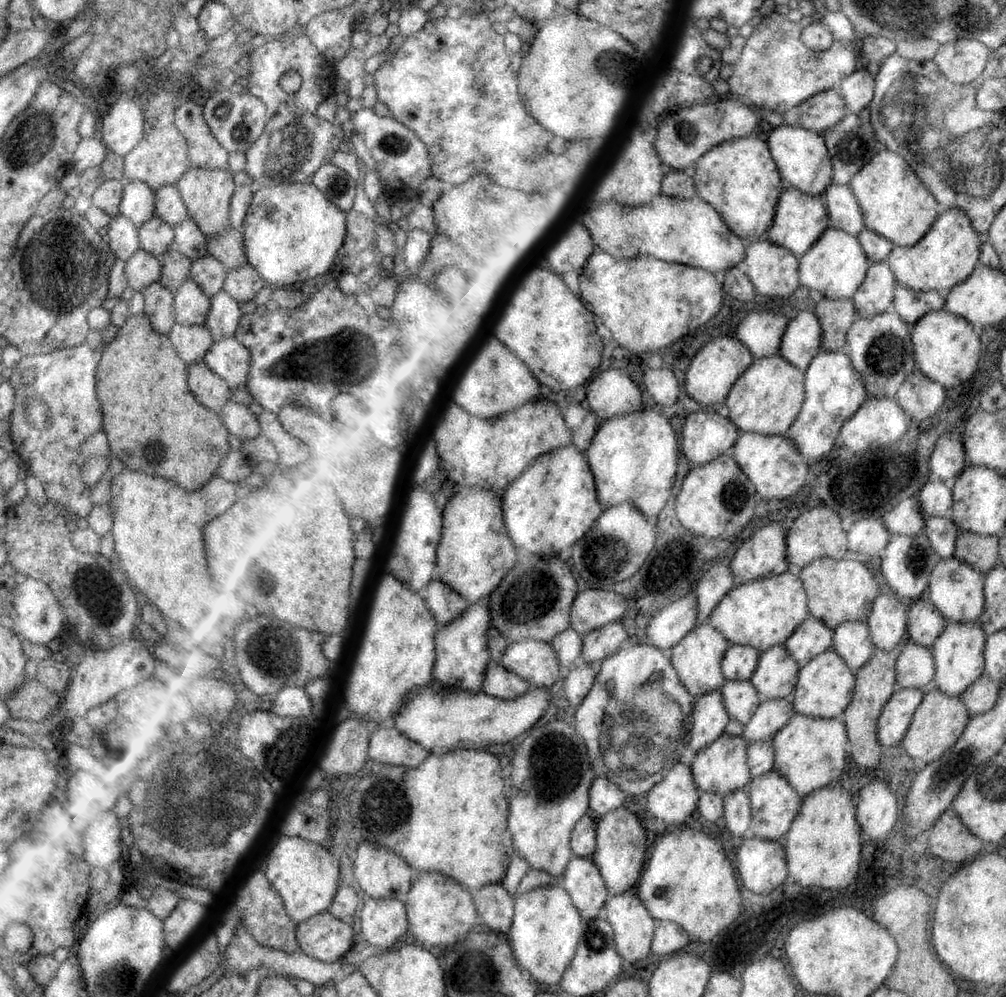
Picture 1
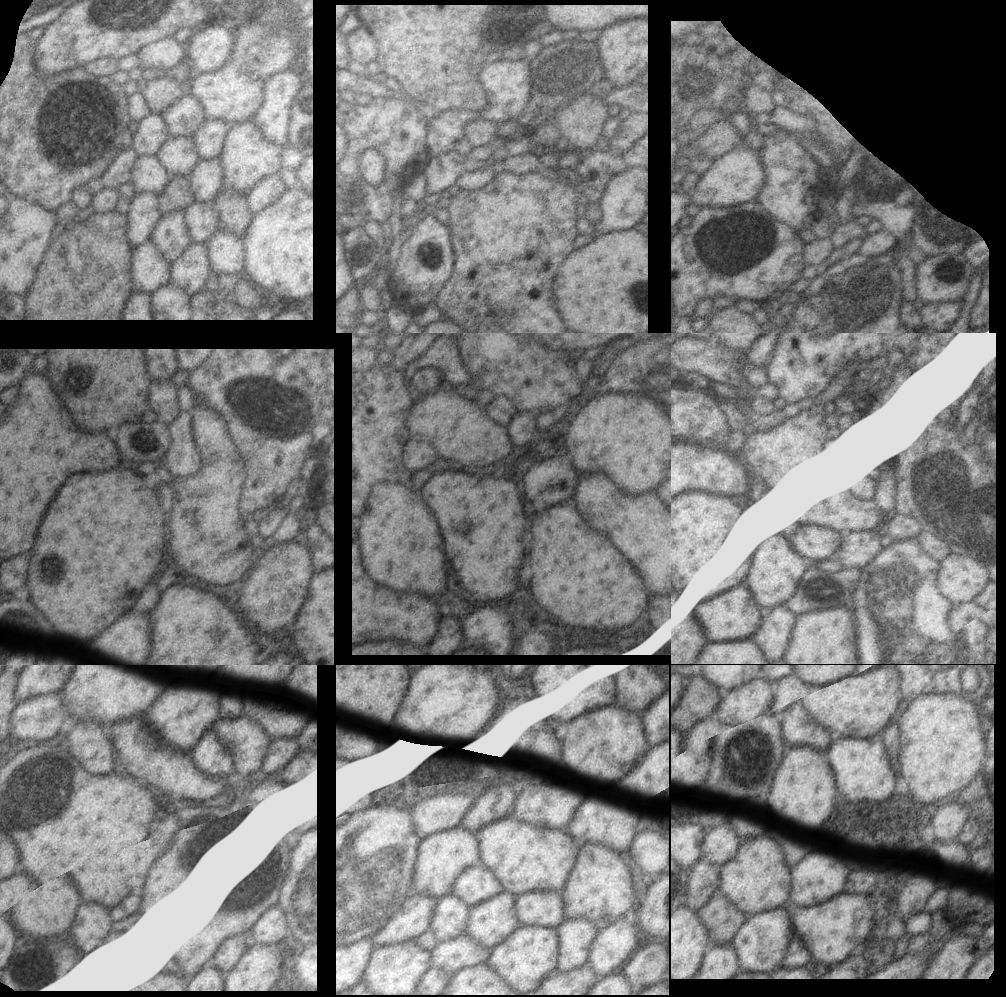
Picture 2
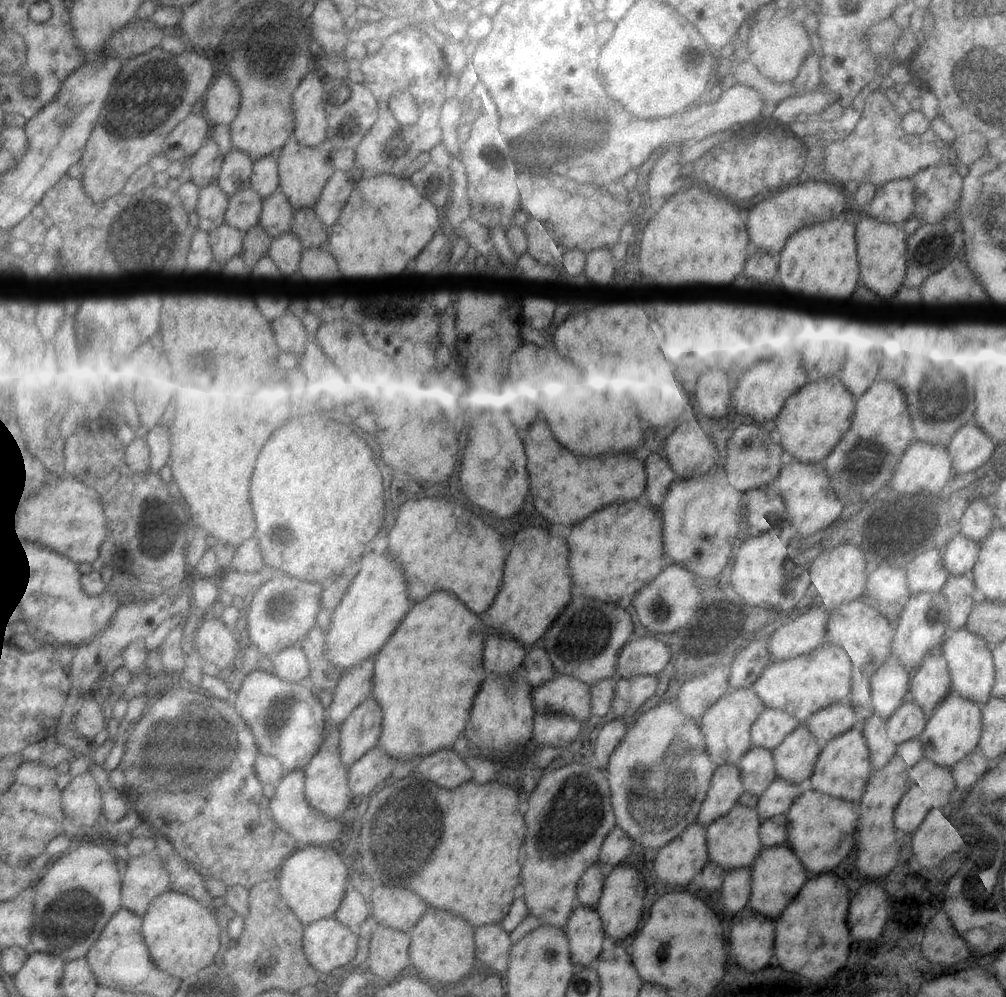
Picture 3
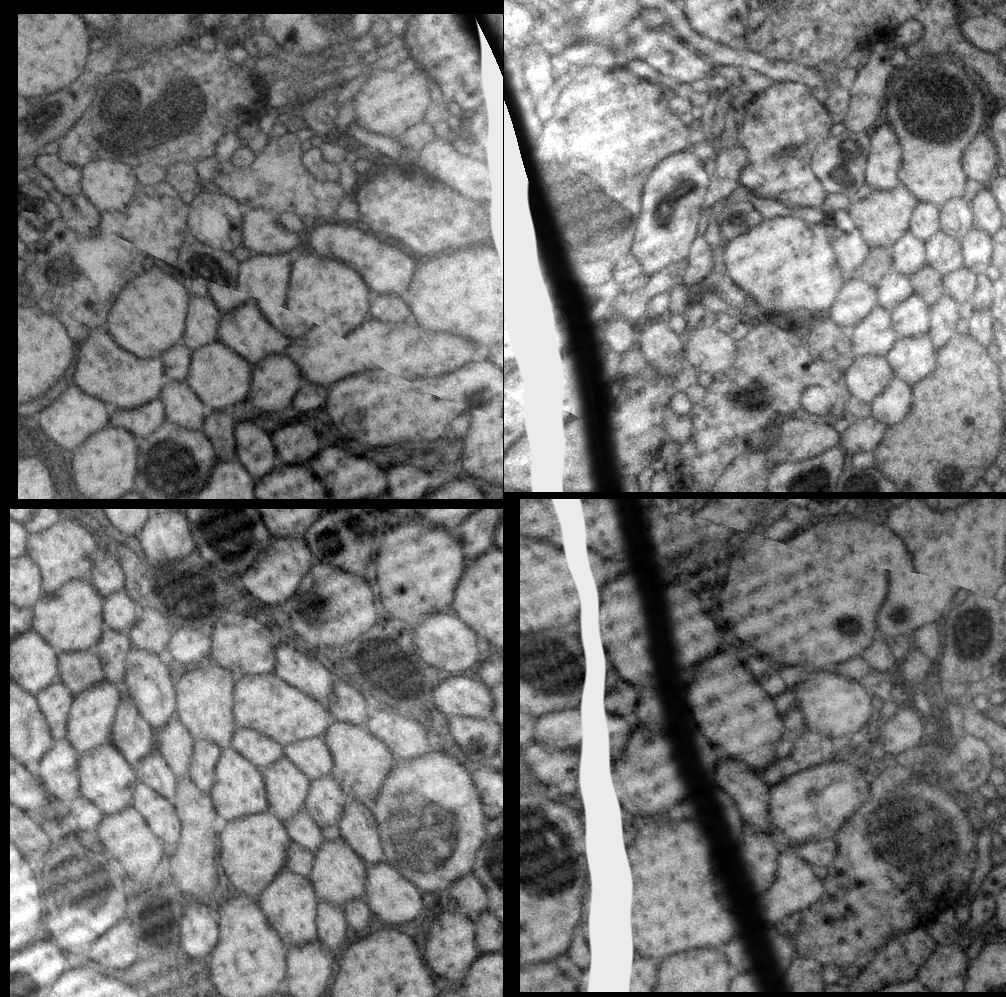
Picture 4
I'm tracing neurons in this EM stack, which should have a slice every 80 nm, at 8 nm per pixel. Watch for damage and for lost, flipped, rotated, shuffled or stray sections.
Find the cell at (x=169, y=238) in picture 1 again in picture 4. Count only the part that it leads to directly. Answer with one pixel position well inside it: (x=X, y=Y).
(x=944, y=254)

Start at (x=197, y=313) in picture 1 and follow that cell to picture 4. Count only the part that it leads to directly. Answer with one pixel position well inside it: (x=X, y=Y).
(x=912, y=319)

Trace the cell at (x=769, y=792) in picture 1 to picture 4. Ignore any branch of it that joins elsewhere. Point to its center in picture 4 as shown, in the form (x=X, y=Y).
(x=289, y=902)

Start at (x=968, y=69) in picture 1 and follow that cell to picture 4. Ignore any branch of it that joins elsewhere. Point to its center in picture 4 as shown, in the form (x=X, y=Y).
(x=109, y=185)

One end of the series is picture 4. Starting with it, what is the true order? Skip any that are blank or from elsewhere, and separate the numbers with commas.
4, 3, 2, 1

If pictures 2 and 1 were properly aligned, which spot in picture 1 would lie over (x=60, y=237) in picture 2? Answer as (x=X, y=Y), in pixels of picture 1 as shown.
(x=100, y=361)

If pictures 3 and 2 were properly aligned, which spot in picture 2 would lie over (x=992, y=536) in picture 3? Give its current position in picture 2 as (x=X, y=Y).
(x=753, y=845)

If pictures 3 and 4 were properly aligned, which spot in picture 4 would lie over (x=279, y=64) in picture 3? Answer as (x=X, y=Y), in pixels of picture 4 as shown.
(x=923, y=120)

